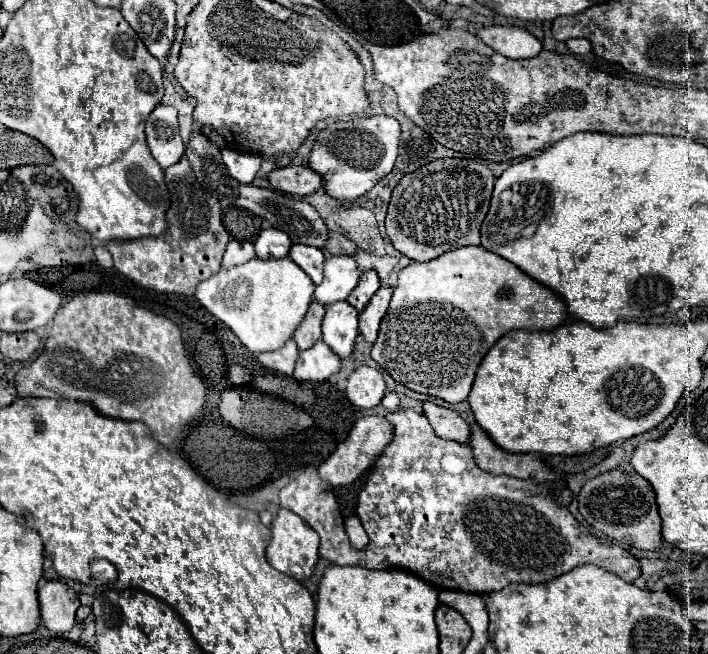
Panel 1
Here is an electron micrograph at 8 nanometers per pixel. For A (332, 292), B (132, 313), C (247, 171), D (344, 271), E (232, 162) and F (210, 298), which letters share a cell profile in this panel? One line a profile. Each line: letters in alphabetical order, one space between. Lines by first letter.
A D
B
C E
F

